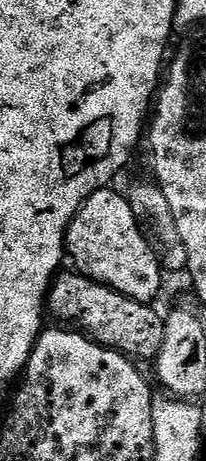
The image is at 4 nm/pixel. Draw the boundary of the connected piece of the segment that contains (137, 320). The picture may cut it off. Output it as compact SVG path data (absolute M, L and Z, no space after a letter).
M70 271L56 275L52 283L49 293L50 315L52 312L53 315L68 320L63 322L78 326L105 348L112 348L115 352L121 352L139 362L154 361L165 338L164 317L158 316L151 304L137 302L107 284L98 284L96 280L91 280L78 271Z

